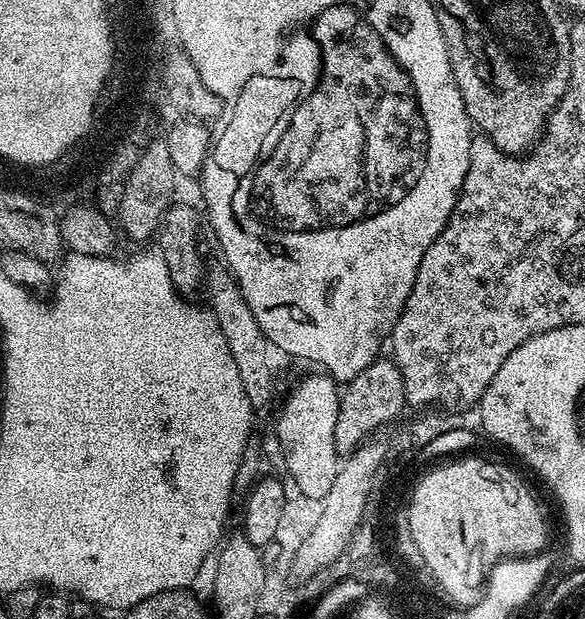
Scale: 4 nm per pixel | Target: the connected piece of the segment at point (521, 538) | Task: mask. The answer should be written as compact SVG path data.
M454 458L439 463L439 468L431 467L430 476L413 485L418 496L409 493L409 497L414 500L414 505L409 507L412 510L410 520L414 536L418 536L420 551L426 552L428 567L434 568L438 580L446 584L446 592L450 592L453 600L473 599L474 592L480 591L480 584L487 581L499 561L529 558L547 547L546 539L550 536L546 516L537 498L512 469L502 464L493 464L490 460L466 459Z

